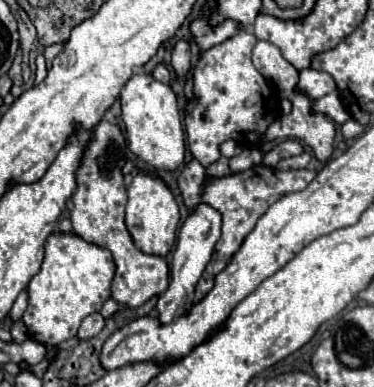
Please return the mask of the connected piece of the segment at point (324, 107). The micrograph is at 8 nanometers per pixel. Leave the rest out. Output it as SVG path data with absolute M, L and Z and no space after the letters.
M334 89L332 93L328 93L326 97L320 97L318 101L314 101L312 109L316 113L324 113L328 115L332 121L336 123L346 123L350 119L350 113L344 109L342 101L340 101L340 93Z

